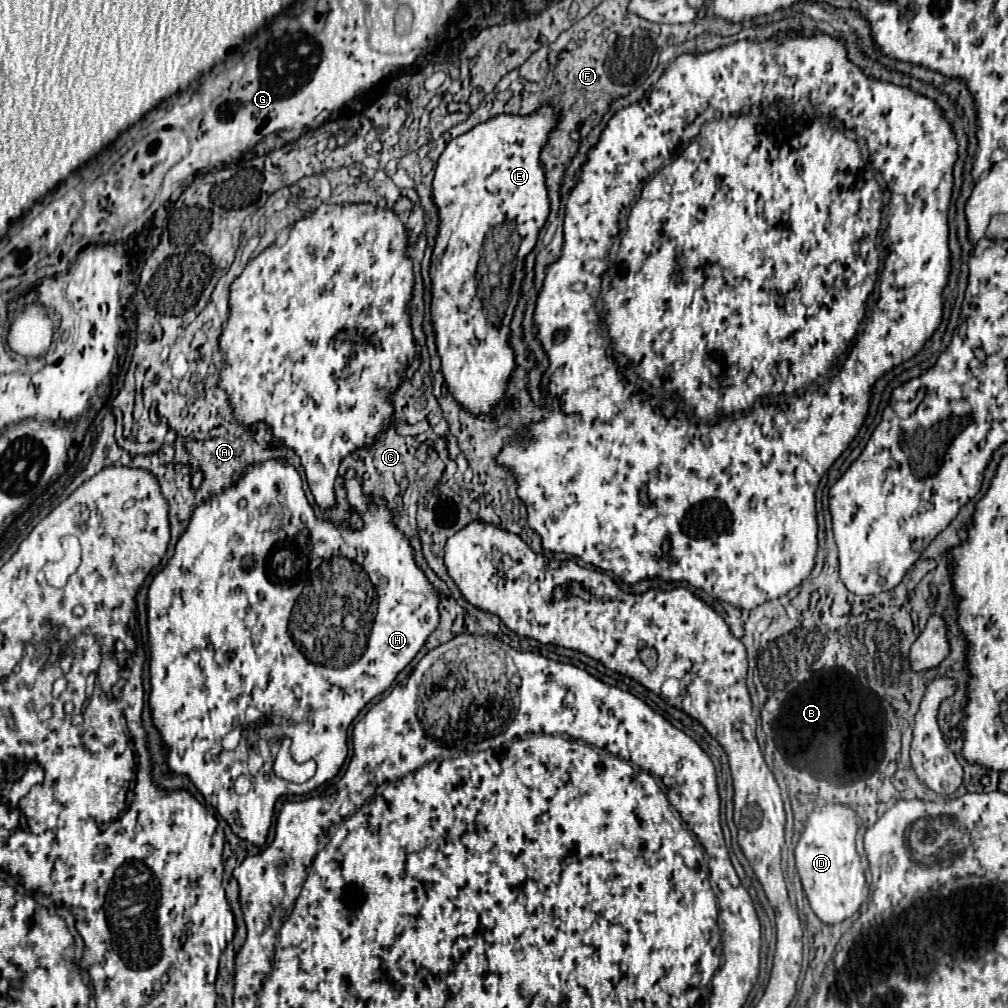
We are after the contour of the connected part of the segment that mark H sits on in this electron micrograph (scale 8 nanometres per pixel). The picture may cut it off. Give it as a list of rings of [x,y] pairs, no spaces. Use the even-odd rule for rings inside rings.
[[[268,459],[268,461],[262,461],[262,463],[252,463],[252,465],[248,465],[248,467],[246,467],[246,469],[244,469],[244,473],[242,473],[242,475],[240,475],[240,477],[238,477],[238,481],[234,481],[234,483],[232,483],[232,485],[230,485],[230,487],[226,487],[226,489],[222,489],[222,491],[218,491],[218,493],[214,493],[214,495],[212,495],[212,497],[210,497],[210,499],[206,499],[206,501],[202,501],[202,503],[200,503],[200,505],[198,505],[198,507],[196,507],[196,509],[194,509],[194,513],[192,513],[192,517],[190,517],[190,521],[188,521],[188,525],[186,525],[186,529],[184,529],[184,533],[182,533],[182,537],[180,537],[180,539],[178,539],[178,543],[176,543],[176,551],[174,551],[174,555],[172,555],[172,559],[170,559],[170,561],[168,561],[168,565],[166,565],[166,567],[164,567],[164,569],[162,569],[162,571],[160,571],[160,573],[158,573],[158,575],[156,575],[156,577],[154,577],[154,579],[152,579],[152,583],[150,583],[150,589],[148,589],[148,643],[150,643],[150,681],[152,681],[152,693],[150,693],[150,711],[152,711],[152,723],[154,723],[154,727],[156,727],[156,729],[158,729],[158,733],[160,733],[160,737],[162,737],[162,743],[164,743],[164,747],[166,747],[166,749],[168,749],[168,755],[166,755],[166,767],[168,767],[168,773],[170,773],[170,775],[186,775],[186,777],[188,777],[188,779],[190,779],[190,781],[192,781],[192,783],[194,783],[194,787],[196,787],[196,789],[198,789],[198,791],[200,791],[200,793],[202,793],[202,795],[204,795],[204,799],[206,799],[206,803],[210,803],[210,805],[212,805],[212,807],[214,807],[214,809],[216,809],[216,811],[218,811],[218,813],[220,813],[220,815],[222,815],[222,819],[224,819],[224,821],[226,821],[226,823],[228,823],[228,825],[230,825],[230,829],[232,829],[232,831],[234,831],[234,833],[236,833],[236,835],[238,835],[238,837],[240,837],[240,839],[244,839],[244,841],[248,841],[248,843],[252,843],[252,845],[256,845],[256,847],[262,847],[262,845],[264,845],[264,843],[266,843],[266,835],[268,835],[268,829],[270,829],[270,819],[272,819],[272,807],[274,807],[274,805],[276,805],[276,801],[278,801],[278,799],[280,799],[280,797],[284,797],[284,795],[289,795],[289,794],[294,794],[294,795],[304,795],[304,794],[307,794],[307,793],[309,793],[309,792],[311,792],[311,791],[312,791],[312,789],[316,789],[316,787],[318,787],[318,785],[322,785],[322,783],[324,783],[324,781],[328,781],[328,779],[332,779],[332,777],[336,777],[336,775],[338,775],[338,771],[340,771],[340,767],[342,767],[342,763],[344,763],[344,759],[346,759],[346,753],[348,753],[348,747],[346,747],[346,733],[348,733],[348,727],[350,727],[350,723],[352,723],[352,721],[354,721],[354,719],[356,719],[356,715],[358,715],[358,713],[360,713],[360,711],[362,711],[362,709],[364,709],[364,705],[366,705],[366,703],[368,703],[368,701],[372,701],[372,699],[374,699],[374,697],[376,697],[376,695],[380,695],[380,693],[382,693],[382,691],[384,691],[384,689],[388,689],[388,687],[390,687],[390,685],[392,685],[392,681],[394,681],[394,679],[396,679],[396,675],[398,675],[398,673],[400,673],[400,671],[402,671],[402,669],[404,669],[404,667],[406,667],[406,665],[408,665],[408,663],[410,663],[410,661],[412,661],[412,659],[414,659],[414,657],[416,657],[416,653],[418,653],[418,652],[419,652],[419,651],[420,651],[420,649],[421,649],[421,648],[422,648],[422,647],[423,647],[423,645],[424,645],[424,644],[425,644],[425,642],[426,642],[426,640],[427,640],[427,639],[428,639],[428,637],[429,637],[429,636],[430,636],[430,634],[431,634],[431,633],[432,633],[432,632],[433,632],[433,631],[434,631],[434,630],[435,630],[435,629],[436,629],[436,628],[437,628],[437,627],[438,627],[438,623],[440,623],[440,611],[438,611],[438,603],[440,603],[440,593],[438,593],[438,591],[436,591],[436,589],[434,589],[434,585],[432,585],[432,583],[430,583],[430,581],[428,581],[428,577],[426,577],[426,575],[424,575],[424,571],[422,571],[422,569],[420,569],[420,567],[418,567],[418,565],[416,565],[416,563],[414,563],[414,551],[412,551],[412,545],[410,545],[410,541],[408,541],[408,539],[406,539],[406,535],[404,535],[404,533],[402,533],[402,531],[400,531],[400,529],[398,529],[398,527],[396,527],[396,523],[394,523],[394,513],[392,513],[392,507],[390,507],[390,505],[388,505],[388,503],[386,503],[386,499],[384,499],[384,497],[378,497],[378,495],[368,495],[368,493],[364,493],[364,489],[362,489],[362,487],[364,487],[364,485],[362,485],[362,479],[358,479],[358,473],[356,473],[356,471],[354,471],[354,469],[348,469],[348,471],[346,471],[346,475],[344,475],[344,489],[346,489],[346,501],[348,501],[348,505],[350,505],[350,511],[352,511],[352,513],[356,513],[356,515],[360,515],[360,517],[364,517],[364,527],[362,527],[362,529],[352,529],[352,527],[350,527],[350,521],[348,521],[348,519],[344,519],[344,521],[340,521],[340,523],[332,523],[332,521],[328,521],[328,519],[318,519],[318,517],[316,517],[316,513],[314,513],[314,509],[312,509],[312,507],[310,507],[310,505],[308,505],[308,499],[306,499],[306,495],[305,495],[305,492],[304,492],[304,489],[302,489],[302,479],[300,479],[300,475],[298,475],[298,471],[296,471],[296,469],[294,469],[294,467],[292,467],[292,465],[290,465],[290,463],[286,463],[286,461],[284,461],[284,459]],[[306,575],[310,575],[310,583],[312,583],[312,587],[314,587],[314,589],[312,589],[312,593],[310,593],[310,603],[314,603],[314,605],[316,605],[316,607],[318,607],[318,609],[316,609],[316,611],[292,611],[292,609],[294,609],[294,605],[295,605],[295,603],[296,603],[296,602],[297,602],[297,600],[298,600],[298,598],[299,598],[299,596],[300,596],[300,595],[301,595],[301,592],[302,592],[302,583],[306,583]],[[370,601],[376,601],[376,617],[374,617],[374,623],[372,623],[372,631],[370,631]],[[246,707],[256,707],[256,709],[260,709],[260,711],[272,711],[272,715],[280,715],[280,717],[284,717],[284,719],[286,719],[286,723],[288,723],[288,731],[286,731],[286,733],[288,733],[288,737],[290,737],[290,739],[292,739],[292,745],[290,745],[290,753],[292,753],[292,759],[294,759],[294,761],[296,761],[296,763],[306,763],[306,761],[310,761],[310,759],[314,759],[314,757],[316,757],[316,759],[314,759],[314,761],[316,761],[316,765],[318,765],[318,769],[316,769],[316,775],[314,775],[314,779],[310,779],[310,781],[306,781],[306,783],[304,783],[304,785],[296,785],[296,783],[291,783],[291,782],[290,782],[290,781],[285,781],[285,780],[284,780],[284,779],[278,779],[278,777],[276,777],[276,775],[274,775],[274,773],[272,773],[272,771],[268,771],[268,769],[262,769],[262,771],[260,771],[260,775],[258,775],[258,777],[256,777],[256,779],[254,779],[254,777],[250,777],[250,773],[248,773],[248,765],[246,765],[246,755],[242,755],[242,745],[240,745],[240,747],[238,747],[238,749],[236,749],[236,751],[224,751],[224,747],[222,747],[222,739],[224,739],[224,737],[226,737],[226,735],[228,735],[228,733],[230,733],[230,731],[232,731],[232,729],[234,729],[234,723],[238,723],[238,721],[240,721],[240,717],[244,717],[244,711],[246,711]],[[238,775],[248,775],[248,777],[250,777],[250,779],[252,779],[252,787],[254,787],[254,789],[250,789],[250,793],[246,793],[246,795],[234,795],[234,781],[236,781],[236,777],[238,777]]]

